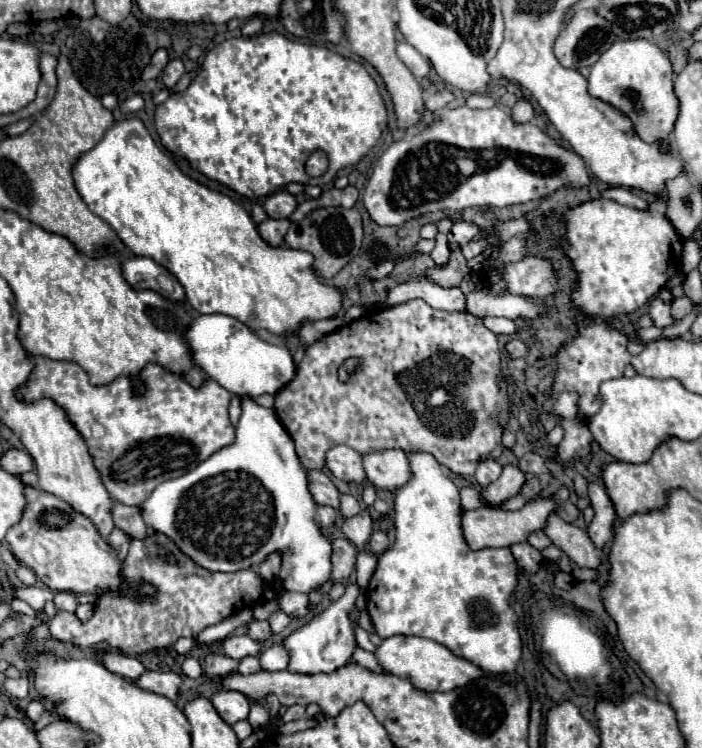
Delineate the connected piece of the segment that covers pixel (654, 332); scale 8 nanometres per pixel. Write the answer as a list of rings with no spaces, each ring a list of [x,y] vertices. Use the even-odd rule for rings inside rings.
[[[651,326],[649,328],[642,328],[636,332],[637,338],[641,343],[646,344],[653,340],[659,339],[662,337],[660,336],[660,328],[656,326]]]

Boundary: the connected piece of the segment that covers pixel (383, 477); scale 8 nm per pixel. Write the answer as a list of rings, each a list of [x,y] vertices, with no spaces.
[[[387,449],[363,455],[363,467],[367,479],[383,491],[393,493],[411,479],[409,455],[401,449]]]

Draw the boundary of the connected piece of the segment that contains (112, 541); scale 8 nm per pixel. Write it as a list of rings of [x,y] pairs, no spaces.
[[[115,529],[115,531],[107,537],[107,541],[109,541],[109,545],[113,545],[113,547],[117,549],[119,559],[123,559],[123,557],[127,555],[127,551],[129,551],[129,537],[127,537],[125,531]]]

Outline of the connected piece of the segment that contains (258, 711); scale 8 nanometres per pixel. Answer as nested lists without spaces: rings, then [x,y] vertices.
[[[253,703],[253,705],[251,705],[251,713],[249,713],[249,719],[247,719],[247,721],[251,723],[251,727],[253,727],[253,729],[261,729],[261,727],[265,727],[265,725],[271,721],[267,707],[265,707],[263,703]]]

